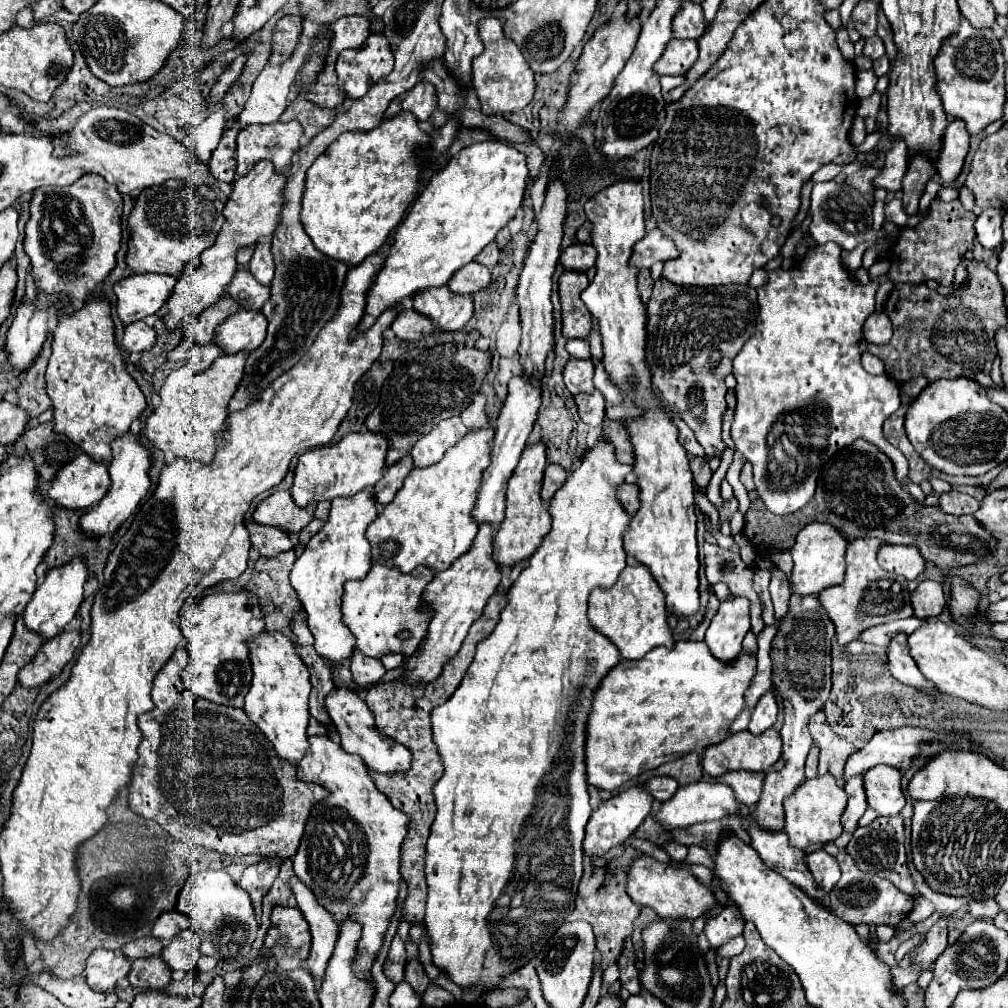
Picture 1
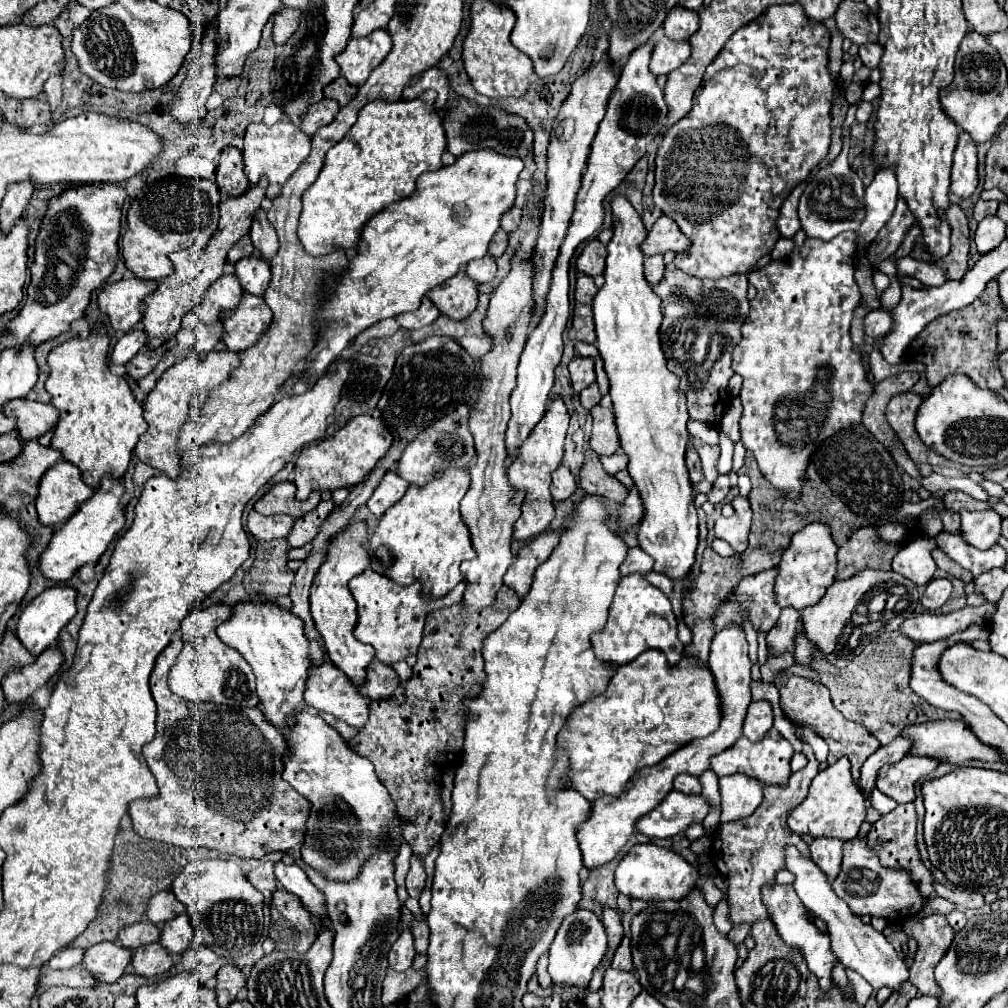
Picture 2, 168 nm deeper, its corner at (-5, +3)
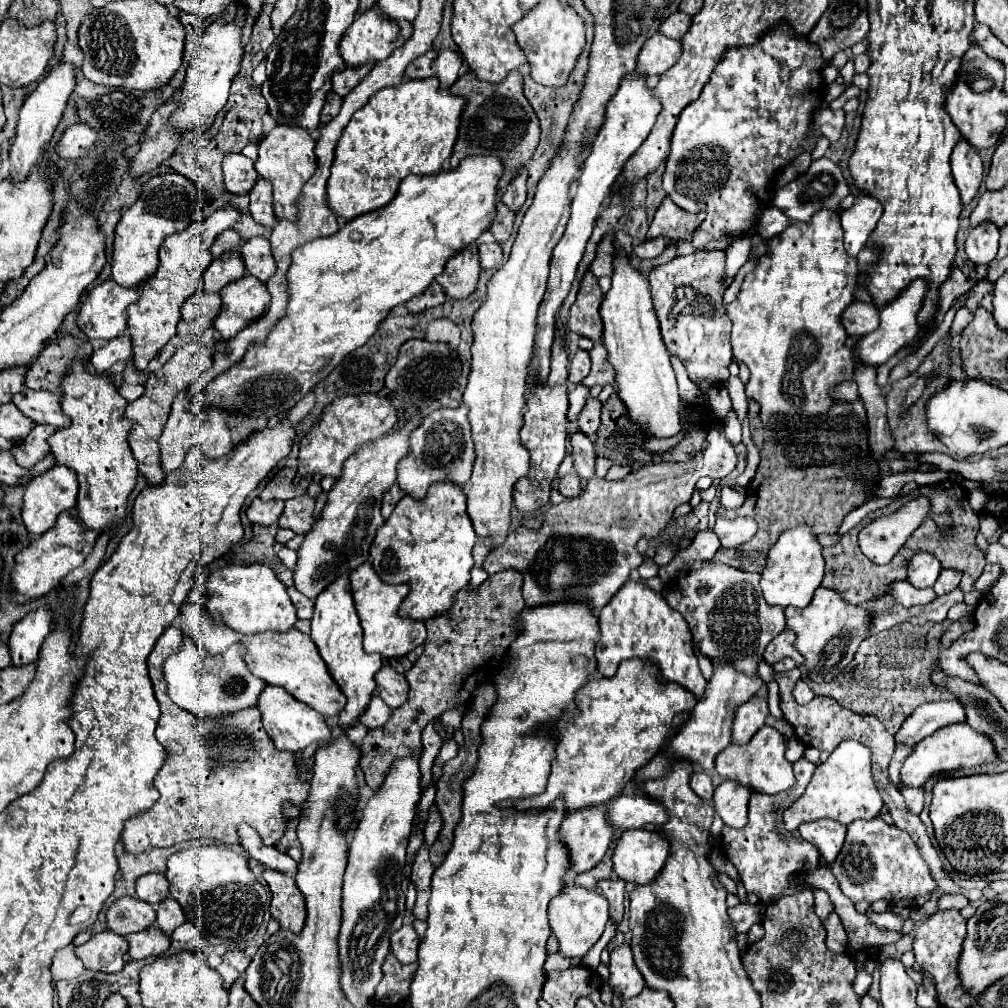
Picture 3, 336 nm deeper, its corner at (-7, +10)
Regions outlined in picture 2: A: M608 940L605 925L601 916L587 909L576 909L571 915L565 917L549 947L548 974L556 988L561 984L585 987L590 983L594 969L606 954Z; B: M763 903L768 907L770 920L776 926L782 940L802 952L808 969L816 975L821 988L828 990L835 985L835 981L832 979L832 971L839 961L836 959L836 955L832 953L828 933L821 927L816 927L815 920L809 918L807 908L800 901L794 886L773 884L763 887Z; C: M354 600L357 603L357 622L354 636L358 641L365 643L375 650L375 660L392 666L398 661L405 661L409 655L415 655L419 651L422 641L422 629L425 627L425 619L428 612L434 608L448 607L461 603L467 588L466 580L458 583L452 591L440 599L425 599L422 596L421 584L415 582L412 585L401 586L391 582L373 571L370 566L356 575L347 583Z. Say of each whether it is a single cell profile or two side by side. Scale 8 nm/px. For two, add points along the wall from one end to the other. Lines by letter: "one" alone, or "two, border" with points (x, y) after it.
A: one
B: one
C: one

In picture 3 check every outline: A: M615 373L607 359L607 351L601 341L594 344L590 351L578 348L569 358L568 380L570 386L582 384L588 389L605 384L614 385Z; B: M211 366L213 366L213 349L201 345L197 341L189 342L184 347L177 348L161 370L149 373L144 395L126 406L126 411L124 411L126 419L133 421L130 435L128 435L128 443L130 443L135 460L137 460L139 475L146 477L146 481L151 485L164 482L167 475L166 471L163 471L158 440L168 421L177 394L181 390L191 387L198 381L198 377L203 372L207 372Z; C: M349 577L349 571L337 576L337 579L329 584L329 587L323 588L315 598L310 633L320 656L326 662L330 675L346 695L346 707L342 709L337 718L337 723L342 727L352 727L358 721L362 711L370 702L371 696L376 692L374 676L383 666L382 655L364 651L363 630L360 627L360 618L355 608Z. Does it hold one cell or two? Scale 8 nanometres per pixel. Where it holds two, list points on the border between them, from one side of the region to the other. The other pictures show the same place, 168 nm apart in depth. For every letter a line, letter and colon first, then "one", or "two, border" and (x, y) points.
A: two, border (589, 351), (590, 368), (581, 380), (581, 383)
B: one
C: one

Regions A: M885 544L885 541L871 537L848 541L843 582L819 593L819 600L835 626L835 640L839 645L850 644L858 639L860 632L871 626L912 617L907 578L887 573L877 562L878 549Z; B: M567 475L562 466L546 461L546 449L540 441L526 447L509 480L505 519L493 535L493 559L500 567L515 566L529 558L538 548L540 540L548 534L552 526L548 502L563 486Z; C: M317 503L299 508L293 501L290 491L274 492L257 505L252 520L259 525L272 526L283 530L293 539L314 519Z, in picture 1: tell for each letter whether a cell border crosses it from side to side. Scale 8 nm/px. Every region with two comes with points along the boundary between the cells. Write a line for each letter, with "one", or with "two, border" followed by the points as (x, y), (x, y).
A: one
B: two, border (547, 462), (542, 473), (539, 493), (540, 498), (547, 503)
C: one

